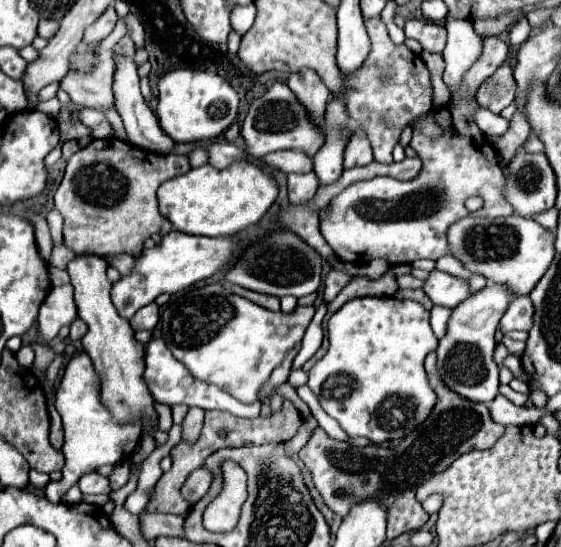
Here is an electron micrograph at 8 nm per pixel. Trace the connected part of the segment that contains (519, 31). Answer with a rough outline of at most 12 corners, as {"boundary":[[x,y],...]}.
{"boundary":[[527,18],[515,22],[509,30],[509,42],[519,46],[527,40],[531,26]]}

